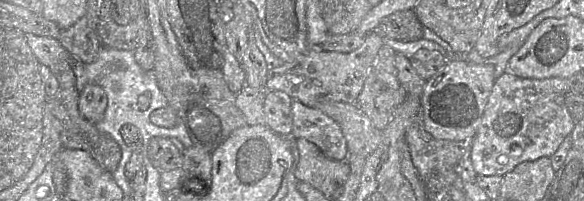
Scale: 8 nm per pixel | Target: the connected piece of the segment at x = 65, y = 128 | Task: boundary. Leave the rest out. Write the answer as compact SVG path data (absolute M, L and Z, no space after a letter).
M76 87L60 88L49 99L51 110L61 123L62 146L87 151L102 168L113 174L121 158L120 146L109 135L99 132L96 123L90 122L80 113L79 95Z

